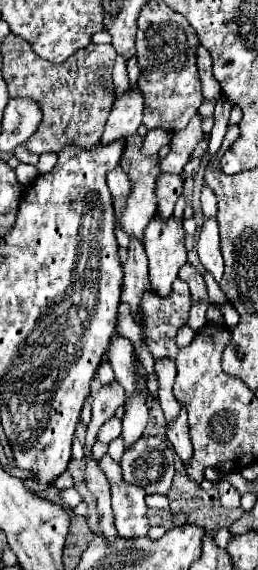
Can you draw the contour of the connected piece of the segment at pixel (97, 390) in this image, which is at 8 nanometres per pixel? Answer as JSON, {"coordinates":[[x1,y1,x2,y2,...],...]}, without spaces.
{"coordinates":[[116,379,108,385,94,385,92,387,92,421,88,423,88,431,86,431,86,443,84,443,84,451,88,453,92,443,96,441,96,433,98,433,98,427,114,417,114,411,118,407,124,405,124,399,126,399,126,391,122,389,122,385,116,383]]}

